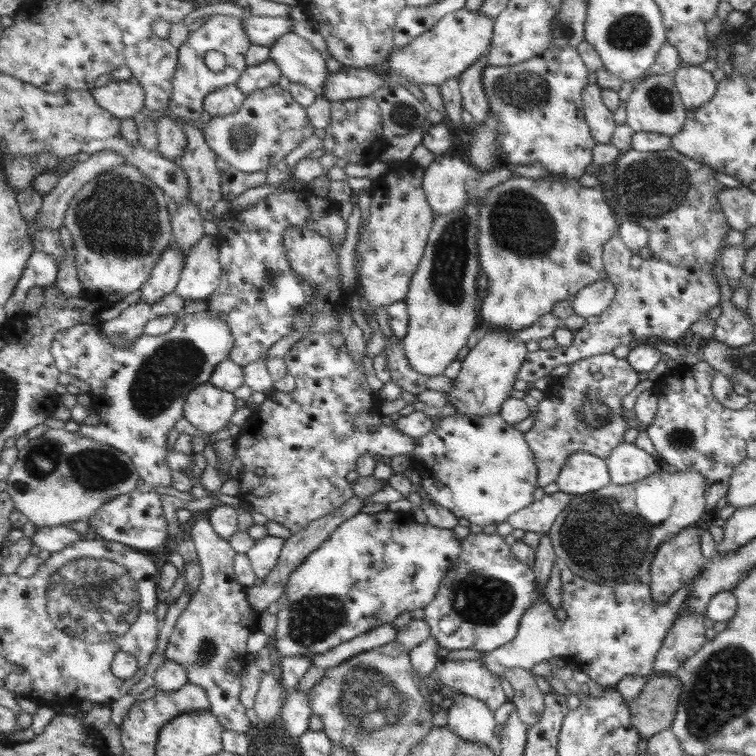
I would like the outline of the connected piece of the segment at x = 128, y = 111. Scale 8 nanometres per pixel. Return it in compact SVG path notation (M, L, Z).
M133 76L127 80L112 79L104 86L93 88L92 92L101 108L121 120L133 119L146 108L145 89Z

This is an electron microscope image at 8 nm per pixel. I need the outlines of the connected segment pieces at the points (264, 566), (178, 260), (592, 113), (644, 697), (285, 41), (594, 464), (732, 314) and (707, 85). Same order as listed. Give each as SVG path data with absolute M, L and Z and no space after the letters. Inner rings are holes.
M267 535L256 543L249 550L248 555L252 562L255 574L261 578L267 578L280 561L280 554L284 550L285 539L277 536Z
M175 245L165 249L152 270L152 276L141 288L141 299L153 305L164 296L175 293L184 272L186 255Z
M588 83L582 94L584 114L596 144L608 144L615 128L612 113L601 102L601 87Z
M652 674L646 677L641 692L628 701L631 712L631 725L640 733L641 738L648 739L663 729L669 729L673 720L681 683L673 674Z
M293 31L278 38L270 46L270 49L270 58L280 66L281 72L291 83L306 84L316 92L317 96L324 97L324 92L326 91L325 85L331 74L329 70L327 70L327 62L325 62L327 54L315 50L309 40L305 40L305 38L302 38L299 34L293 33Z
M577 452L565 461L556 484L563 492L584 495L603 489L610 481L608 466L603 459L591 453Z
M729 300L718 302L721 314L715 318L712 340L721 342L729 348L745 346L754 342L751 322Z
M698 66L679 67L672 74L682 106L687 110L703 106L716 89L717 75Z

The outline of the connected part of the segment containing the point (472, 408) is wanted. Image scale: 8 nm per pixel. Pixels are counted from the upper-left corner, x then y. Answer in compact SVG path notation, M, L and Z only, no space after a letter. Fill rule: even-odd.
M509 330L485 335L473 349L462 356L460 373L455 379L453 391L447 393L448 402L457 409L457 415L488 417L500 414L505 401L511 398L515 382L519 380L521 367L528 360L525 342L507 334Z

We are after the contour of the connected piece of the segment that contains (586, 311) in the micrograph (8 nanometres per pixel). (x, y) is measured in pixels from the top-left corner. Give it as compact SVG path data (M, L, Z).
M603 277L592 285L585 286L576 294L573 300L573 310L583 319L589 316L599 316L609 305L614 295L614 286L609 279Z

